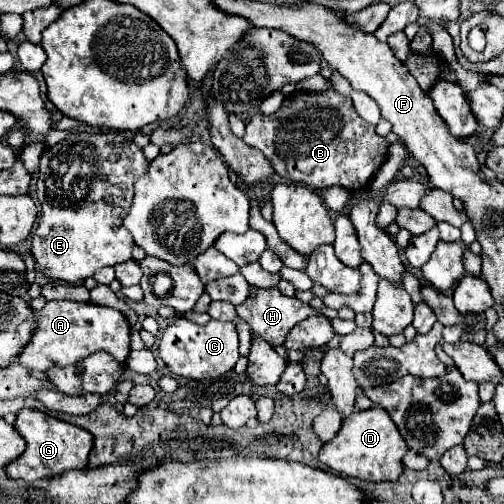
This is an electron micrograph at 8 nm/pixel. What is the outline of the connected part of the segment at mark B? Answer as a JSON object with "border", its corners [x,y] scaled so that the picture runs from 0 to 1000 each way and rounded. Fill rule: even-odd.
{"border":[[[665,179],[645,183],[581,183],[562,198],[562,210],[546,226],[506,226],[486,250],[482,282],[506,298],[518,298],[554,349],[569,349],[573,361],[609,365],[621,373],[681,369],[688,377],[716,377],[732,365],[740,345],[768,313],[768,278],[748,270],[744,250],[724,242],[700,214],[696,194],[669,187]]]}

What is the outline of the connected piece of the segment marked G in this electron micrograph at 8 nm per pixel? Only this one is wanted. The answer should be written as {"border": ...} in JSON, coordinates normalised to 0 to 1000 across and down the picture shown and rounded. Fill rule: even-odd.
{"border":[[[58,810],[38,813],[30,849],[54,877],[54,889],[34,913],[14,921],[10,933],[18,948],[46,948],[58,960],[69,960],[81,948],[109,948],[133,933],[165,933],[173,925],[173,901],[185,885],[185,865],[173,853]]]}

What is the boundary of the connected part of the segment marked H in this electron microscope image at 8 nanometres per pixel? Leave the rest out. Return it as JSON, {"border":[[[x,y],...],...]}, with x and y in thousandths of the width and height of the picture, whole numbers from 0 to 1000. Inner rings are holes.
{"border":[[[510,571],[506,575],[506,587],[494,587],[482,603],[474,603],[470,611],[470,623],[494,643],[498,651],[498,667],[502,671],[522,671],[526,679],[534,679],[542,690],[546,687],[562,687],[565,683],[565,671],[573,663],[573,655],[601,639],[605,631],[613,627],[629,627],[633,619],[617,607],[617,603],[605,603],[597,599],[589,587],[565,587],[554,579],[554,571]]]}

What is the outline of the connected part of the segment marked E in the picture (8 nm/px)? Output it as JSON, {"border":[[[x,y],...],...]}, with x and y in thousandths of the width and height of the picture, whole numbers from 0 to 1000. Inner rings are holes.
{"border":[[[141,262],[125,282],[89,294],[81,306],[77,349],[73,349],[73,393],[81,401],[81,433],[62,468],[62,504],[69,512],[73,536],[85,540],[101,560],[117,563],[157,563],[181,552],[192,536],[208,528],[236,524],[260,512],[268,488],[264,468],[244,452],[240,437],[252,429],[264,405],[264,365],[284,341],[292,341],[296,321],[288,317],[280,294],[272,294],[240,262]]]}

